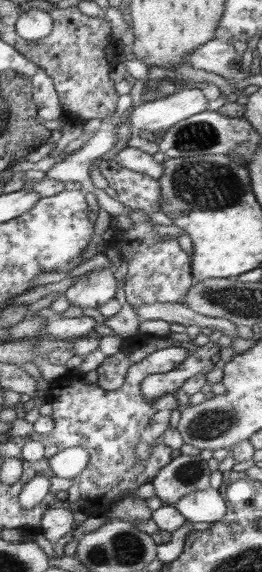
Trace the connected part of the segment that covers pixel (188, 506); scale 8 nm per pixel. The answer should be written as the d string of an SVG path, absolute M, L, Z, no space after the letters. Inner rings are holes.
M217 489L193 492L172 505L187 521L213 523L221 521L227 511L227 502Z

